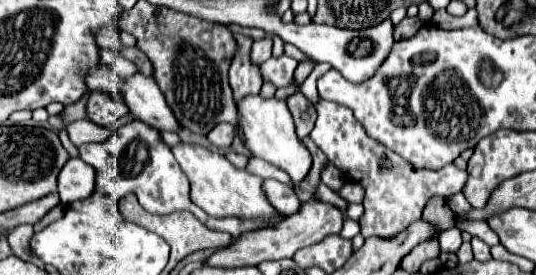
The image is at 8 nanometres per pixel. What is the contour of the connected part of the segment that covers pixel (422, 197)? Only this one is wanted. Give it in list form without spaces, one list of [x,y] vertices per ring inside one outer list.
[[[318,99],[314,107],[318,111],[318,119],[310,133],[312,141],[326,153],[328,161],[344,173],[346,179],[352,179],[366,189],[364,215],[360,217],[360,233],[364,237],[392,237],[422,217],[422,209],[432,195],[450,197],[462,191],[468,173],[460,171],[454,163],[438,171],[416,171],[402,157],[396,157],[380,143],[368,139],[364,127],[354,119],[348,107],[324,99]]]

